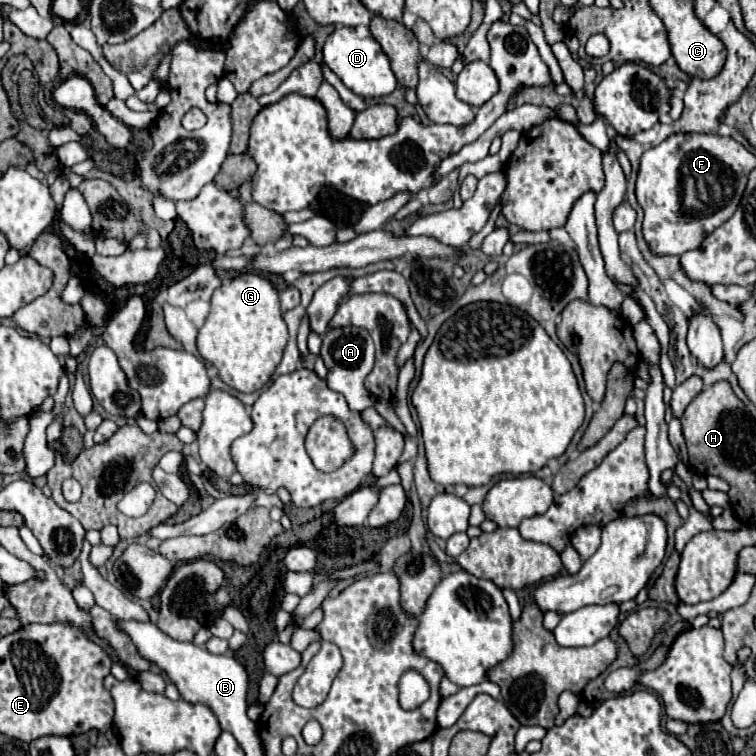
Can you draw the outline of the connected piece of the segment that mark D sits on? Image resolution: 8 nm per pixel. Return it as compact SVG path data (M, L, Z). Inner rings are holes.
M336 26L336 30L324 42L322 60L344 82L346 88L350 88L356 96L360 96L364 100L384 98L384 96L392 94L394 88L398 86L396 76L388 64L388 56L384 56L380 44L372 36L358 38L354 28Z

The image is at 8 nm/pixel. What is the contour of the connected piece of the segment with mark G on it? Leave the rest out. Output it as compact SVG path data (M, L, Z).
M254 272L240 274L216 288L212 310L198 332L198 352L218 370L220 380L238 392L256 392L268 384L282 360L286 342L288 330L282 320L278 292Z

